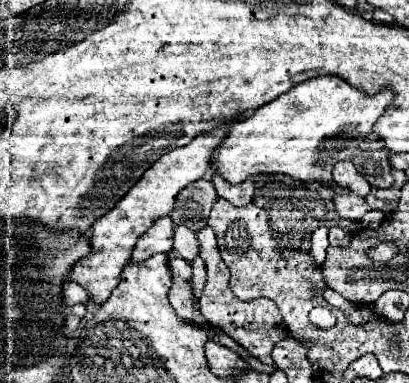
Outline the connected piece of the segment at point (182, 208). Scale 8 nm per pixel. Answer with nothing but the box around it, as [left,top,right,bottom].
[170,179,216,223]

